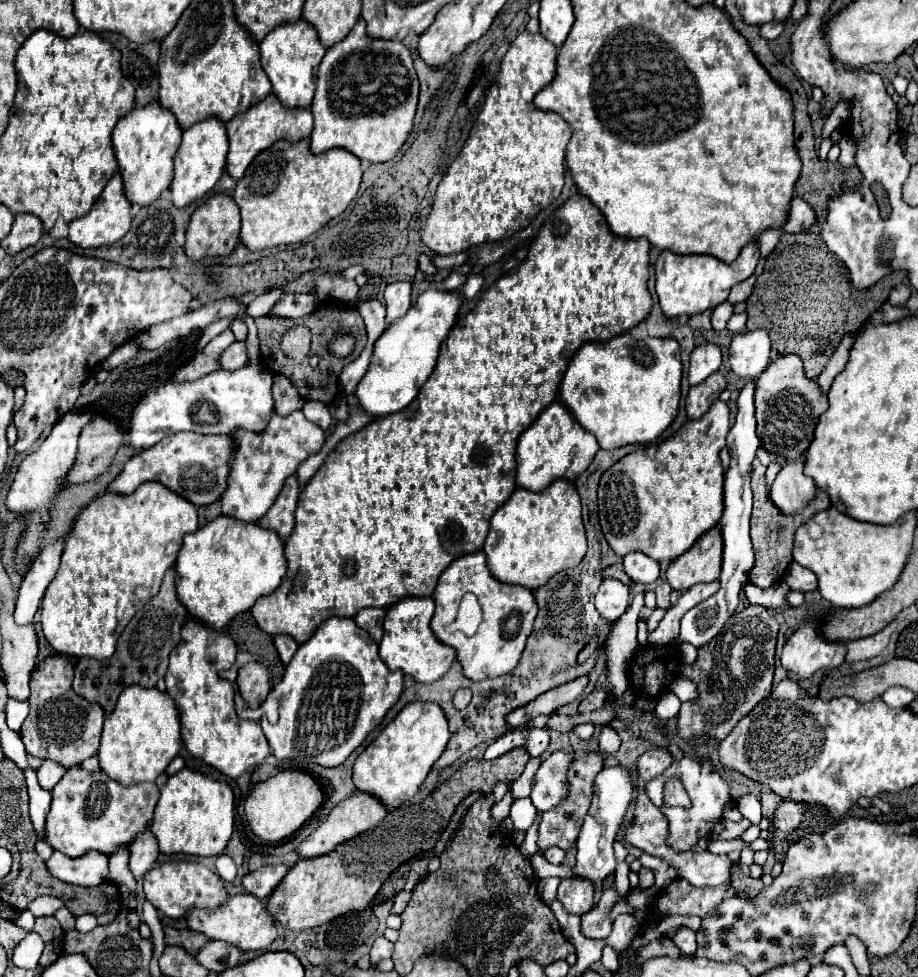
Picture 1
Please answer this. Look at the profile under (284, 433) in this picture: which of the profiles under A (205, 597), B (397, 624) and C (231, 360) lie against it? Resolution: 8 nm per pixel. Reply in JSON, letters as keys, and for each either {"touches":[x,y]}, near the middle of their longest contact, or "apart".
{"A":{"touches":[238,519]},"B":"apart","C":"apart"}

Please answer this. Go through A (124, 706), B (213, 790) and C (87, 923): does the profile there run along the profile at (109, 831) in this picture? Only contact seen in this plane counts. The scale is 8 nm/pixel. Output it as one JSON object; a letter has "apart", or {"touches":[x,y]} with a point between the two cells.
{"A":{"touches":[124,784]},"B":{"touches":[154,808]},"C":"apart"}

